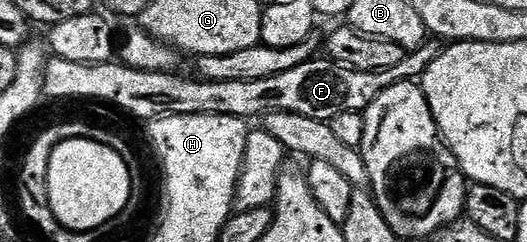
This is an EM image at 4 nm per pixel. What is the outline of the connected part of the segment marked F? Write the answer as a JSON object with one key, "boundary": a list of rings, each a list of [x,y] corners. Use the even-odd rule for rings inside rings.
{"boundary":[[[428,40],[424,46],[410,51],[397,68],[385,68],[377,72],[361,72],[348,66],[319,56],[305,64],[297,64],[297,68],[289,68],[289,72],[281,72],[277,76],[269,76],[266,80],[209,80],[192,76],[182,78],[179,72],[145,72],[134,70],[131,66],[124,66],[118,61],[102,62],[101,64],[73,64],[73,60],[61,60],[48,57],[47,67],[43,73],[43,93],[50,98],[92,98],[95,102],[116,102],[127,114],[135,118],[172,118],[172,116],[233,116],[244,120],[258,119],[273,112],[297,112],[297,116],[309,116],[313,120],[330,122],[333,116],[341,116],[341,112],[363,112],[385,88],[398,82],[410,82],[422,79],[429,64],[437,60],[441,46],[438,41]]]}

